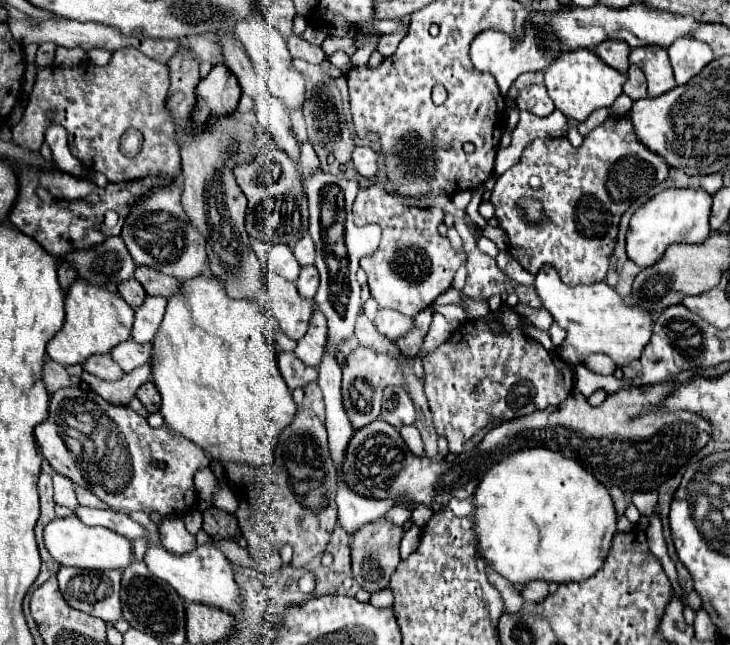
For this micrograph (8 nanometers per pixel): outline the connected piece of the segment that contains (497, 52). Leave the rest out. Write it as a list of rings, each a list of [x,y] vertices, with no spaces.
[[[532,26],[532,30],[528,30],[528,34],[522,42],[512,42],[506,34],[500,34],[496,30],[486,30],[484,34],[478,34],[471,43],[470,60],[478,72],[492,74],[498,82],[500,92],[506,96],[508,88],[520,74],[544,70],[560,52],[562,52],[560,44],[556,42],[556,38],[552,38],[550,30],[544,30],[544,26],[542,28]]]

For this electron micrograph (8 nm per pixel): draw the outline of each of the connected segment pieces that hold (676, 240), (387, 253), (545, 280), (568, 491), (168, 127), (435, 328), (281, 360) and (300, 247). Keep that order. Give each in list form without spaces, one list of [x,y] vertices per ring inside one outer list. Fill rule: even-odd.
[[[670,188],[656,194],[632,214],[626,234],[628,258],[640,268],[646,268],[658,262],[670,244],[702,244],[710,234],[710,204],[712,198],[702,188]]]
[[[372,184],[364,190],[358,192],[354,200],[354,222],[358,226],[376,222],[382,228],[382,242],[378,250],[372,256],[366,256],[360,260],[362,270],[368,276],[368,286],[370,286],[370,296],[376,300],[380,308],[392,308],[398,310],[400,314],[406,316],[416,316],[420,310],[428,308],[442,292],[446,292],[452,286],[454,274],[464,262],[464,256],[454,252],[450,246],[450,240],[440,232],[440,224],[444,224],[444,212],[438,206],[412,206],[404,204],[402,200],[386,194],[382,184]]]
[[[542,266],[534,280],[536,294],[554,322],[566,330],[566,340],[562,342],[558,354],[570,366],[582,364],[590,354],[604,354],[612,358],[618,366],[626,366],[638,360],[644,346],[652,336],[652,320],[646,310],[638,306],[626,306],[614,288],[606,282],[596,282],[588,286],[566,286],[560,282],[552,266]]]
[[[524,448],[496,462],[478,482],[472,504],[478,552],[494,572],[512,584],[528,584],[532,580],[558,584],[586,580],[600,570],[616,534],[616,512],[606,486],[600,486],[578,462],[548,448]]]
[[[130,46],[114,50],[112,60],[106,66],[92,66],[92,62],[66,68],[48,66],[36,76],[24,116],[20,124],[12,128],[12,142],[32,152],[40,152],[50,122],[46,112],[54,108],[54,122],[66,128],[70,152],[84,168],[94,166],[94,170],[102,172],[110,182],[140,180],[144,176],[176,180],[180,176],[180,154],[176,126],[166,110],[168,84],[168,66]],[[128,128],[138,128],[144,134],[144,146],[134,158],[124,156],[118,148],[120,138]]]
[[[434,314],[434,320],[432,320],[432,326],[430,326],[426,338],[424,338],[424,344],[422,344],[420,352],[418,352],[418,356],[414,356],[414,360],[412,360],[414,374],[418,378],[422,378],[422,360],[424,360],[424,356],[430,354],[430,352],[434,352],[436,346],[440,346],[442,342],[446,342],[450,338],[452,330],[454,328],[446,322],[446,318],[442,314]]]
[[[278,352],[278,366],[290,390],[304,388],[308,382],[316,380],[316,368],[304,366],[304,362],[300,362],[294,352]]]
[[[308,234],[294,246],[294,256],[296,256],[296,260],[302,266],[314,264],[314,258],[316,258],[316,254],[314,254],[314,242],[312,242],[312,238]]]

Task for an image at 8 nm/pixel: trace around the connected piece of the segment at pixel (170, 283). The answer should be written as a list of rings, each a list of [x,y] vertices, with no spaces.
[[[136,266],[134,278],[144,286],[148,296],[164,296],[170,298],[178,292],[178,280],[172,276],[166,276],[150,266]]]

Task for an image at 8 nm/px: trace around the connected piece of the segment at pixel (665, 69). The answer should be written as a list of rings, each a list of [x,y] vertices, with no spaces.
[[[640,46],[630,52],[630,62],[636,64],[648,80],[648,96],[660,96],[676,86],[670,58],[662,46]]]

